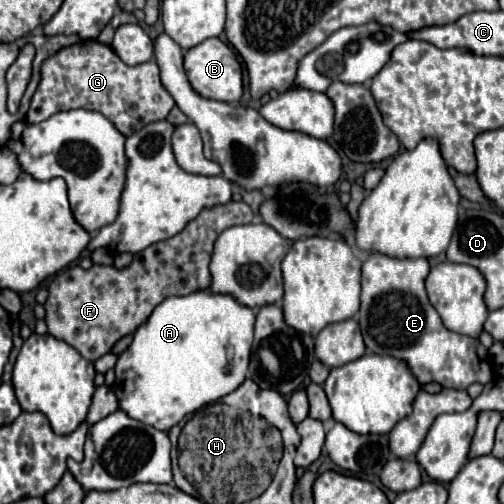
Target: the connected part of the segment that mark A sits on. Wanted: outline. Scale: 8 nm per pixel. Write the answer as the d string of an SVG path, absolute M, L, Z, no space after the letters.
M193 292L187 296L169 296L151 312L147 322L135 330L133 342L115 364L115 384L111 388L119 400L119 408L143 424L169 432L185 418L185 414L191 414L205 404L213 404L225 394L237 390L243 384L249 368L253 324L253 310L237 304L227 294Z

